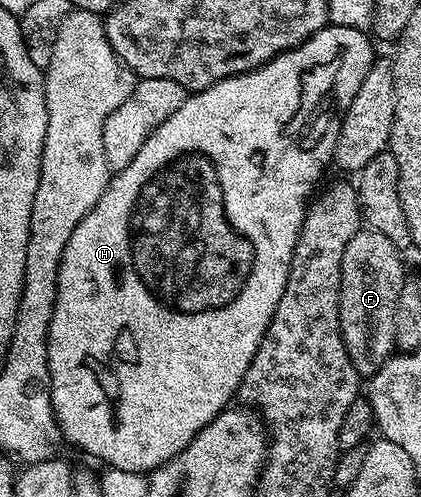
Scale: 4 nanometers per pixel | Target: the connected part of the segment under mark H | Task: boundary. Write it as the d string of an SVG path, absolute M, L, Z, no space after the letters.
M328 25L313 33L313 37L301 45L281 53L257 69L217 81L204 91L188 94L181 109L149 133L137 157L108 179L101 201L97 201L77 229L73 229L73 237L69 237L69 245L65 245L57 277L57 301L53 321L49 325L47 356L51 404L66 442L68 439L73 446L100 459L107 467L129 473L150 473L177 457L177 453L181 453L181 449L185 449L185 445L189 445L189 441L193 441L193 437L197 437L197 433L201 433L213 417L227 410L236 398L245 369L249 369L269 329L269 321L277 309L277 301L281 301L281 293L285 293L293 249L297 245L303 219L307 216L309 200L316 190L315 182L322 177L327 166L332 166L343 115L377 58L377 52L371 48L367 37L367 31Z

